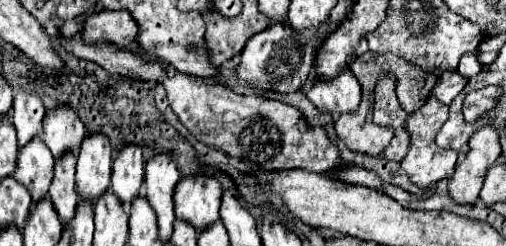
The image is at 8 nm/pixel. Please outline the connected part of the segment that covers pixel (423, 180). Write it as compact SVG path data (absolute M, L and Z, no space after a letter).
M430 96L426 104L420 110L412 112L412 116L406 120L406 132L410 134L410 148L408 148L406 158L402 160L402 168L406 170L408 178L422 188L436 184L440 178L450 178L454 172L458 152L452 148L438 148L434 142L438 128L444 124L446 116L448 116L448 106L438 102L434 96Z

